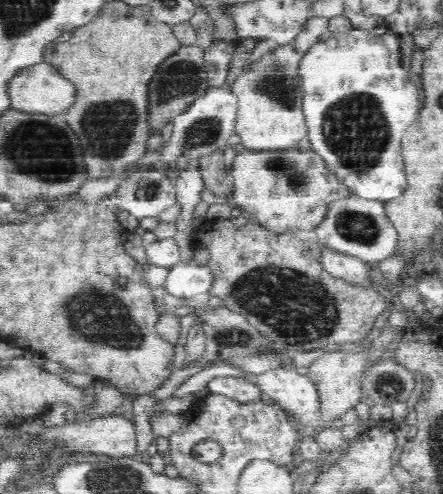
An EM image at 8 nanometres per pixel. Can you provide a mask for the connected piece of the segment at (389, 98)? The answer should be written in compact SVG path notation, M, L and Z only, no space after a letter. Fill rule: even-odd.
M384 23L370 31L352 28L312 45L301 62L303 109L312 150L362 199L385 202L407 188L400 140L420 108L418 88L402 66L400 37Z

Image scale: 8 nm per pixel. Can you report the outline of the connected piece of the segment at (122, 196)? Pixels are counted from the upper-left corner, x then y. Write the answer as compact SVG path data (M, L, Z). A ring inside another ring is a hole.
M154 168L138 169L122 181L114 192L117 206L137 219L158 217L177 202L172 181Z

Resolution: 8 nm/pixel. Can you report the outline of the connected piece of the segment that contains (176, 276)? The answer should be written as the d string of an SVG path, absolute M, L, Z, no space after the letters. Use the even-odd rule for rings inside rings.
M193 258L170 268L164 285L169 294L184 300L206 292L210 288L210 280L210 270L206 265L197 265Z

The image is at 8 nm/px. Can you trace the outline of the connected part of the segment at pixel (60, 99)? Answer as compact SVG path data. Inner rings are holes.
M46 61L22 69L10 84L11 108L17 111L54 116L66 113L78 98L78 89L58 69Z

